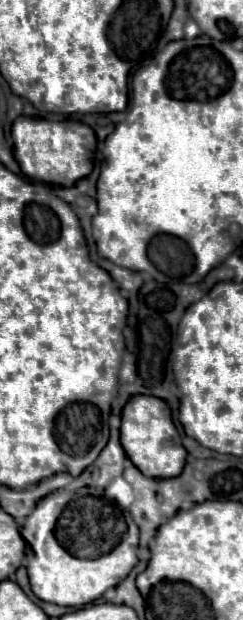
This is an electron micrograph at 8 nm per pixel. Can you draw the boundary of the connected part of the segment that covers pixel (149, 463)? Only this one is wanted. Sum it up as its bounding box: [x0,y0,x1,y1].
[121,396,187,478]

